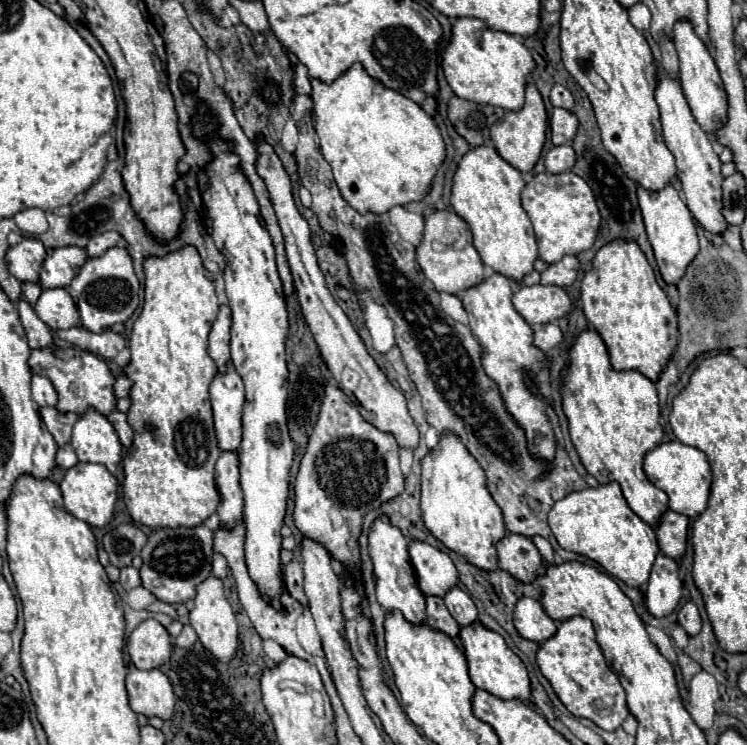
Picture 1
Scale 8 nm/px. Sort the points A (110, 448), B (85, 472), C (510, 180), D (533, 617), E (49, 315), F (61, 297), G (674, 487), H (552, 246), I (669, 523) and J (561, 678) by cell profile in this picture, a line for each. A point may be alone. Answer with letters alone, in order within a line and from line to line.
A
B
C
D
E F
G
H
I
J

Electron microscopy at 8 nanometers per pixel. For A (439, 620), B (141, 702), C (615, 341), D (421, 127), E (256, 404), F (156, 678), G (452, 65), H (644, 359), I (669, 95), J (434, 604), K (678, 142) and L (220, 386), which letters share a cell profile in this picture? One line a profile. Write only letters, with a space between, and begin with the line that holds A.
A J
B F
C H
D
E
G
I K
L

